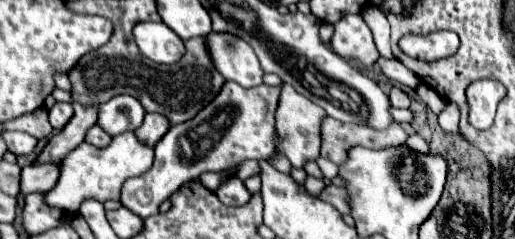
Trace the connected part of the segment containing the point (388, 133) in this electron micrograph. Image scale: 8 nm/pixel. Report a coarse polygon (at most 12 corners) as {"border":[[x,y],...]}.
{"border":[[324,117],[320,155],[342,165],[348,149],[404,145],[400,125],[376,131]]}

